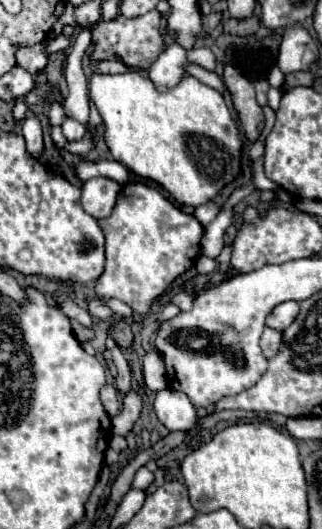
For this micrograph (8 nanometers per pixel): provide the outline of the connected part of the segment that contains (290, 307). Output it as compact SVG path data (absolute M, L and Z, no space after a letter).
M285 301L285 303L279 303L271 315L267 317L267 327L273 327L273 329L287 329L295 317L299 315L299 301Z

